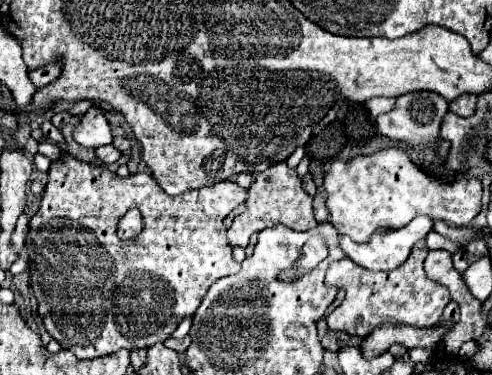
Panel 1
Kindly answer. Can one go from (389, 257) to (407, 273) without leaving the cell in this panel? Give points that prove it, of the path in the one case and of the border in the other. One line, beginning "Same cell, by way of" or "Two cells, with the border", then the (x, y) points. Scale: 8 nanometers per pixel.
Two cells, with the border (347, 257), (356, 262), (358, 266), (368, 270), (392, 271), (406, 262), (412, 253), (413, 247), (420, 240), (425, 240)

